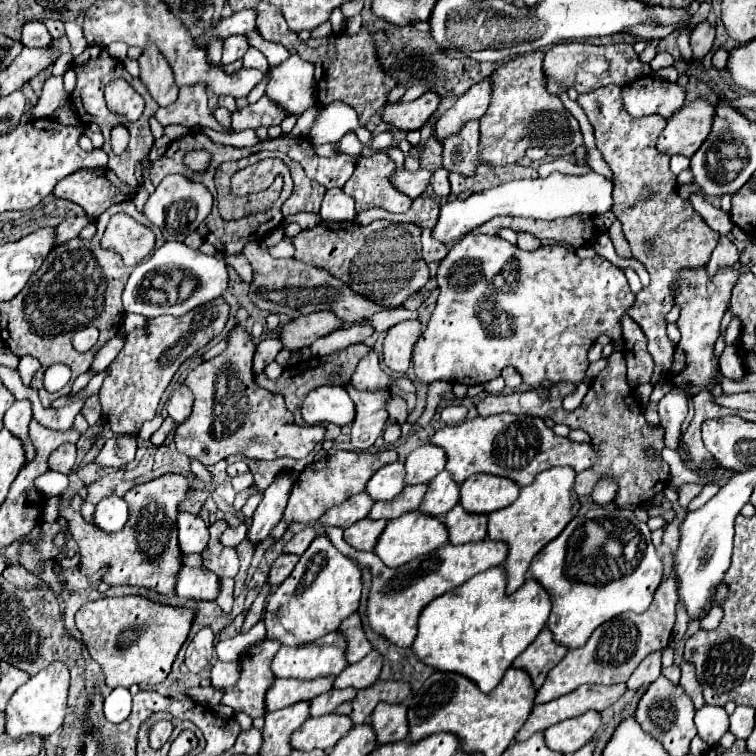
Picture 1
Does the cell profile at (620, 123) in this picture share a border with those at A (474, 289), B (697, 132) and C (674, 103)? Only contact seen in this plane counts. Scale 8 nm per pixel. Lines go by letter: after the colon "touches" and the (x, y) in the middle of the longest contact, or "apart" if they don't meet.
A: touches (632, 304)
B: touches (656, 141)
C: touches (636, 116)

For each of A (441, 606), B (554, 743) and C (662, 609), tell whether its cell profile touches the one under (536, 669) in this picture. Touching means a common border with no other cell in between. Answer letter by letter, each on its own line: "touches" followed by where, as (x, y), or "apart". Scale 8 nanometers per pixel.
A: touches (527, 647)
B: apart
C: touches (551, 668)

